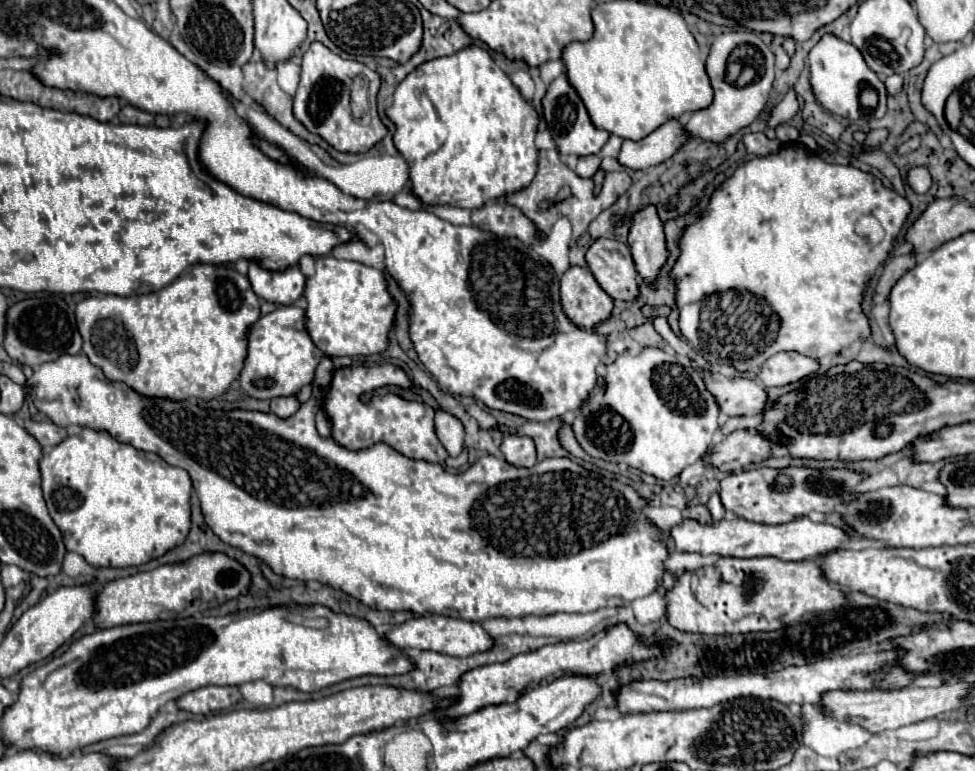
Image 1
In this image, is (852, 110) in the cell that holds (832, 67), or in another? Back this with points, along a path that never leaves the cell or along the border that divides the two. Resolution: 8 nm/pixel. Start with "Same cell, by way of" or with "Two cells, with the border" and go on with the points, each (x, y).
Same cell, by way of (841, 89)

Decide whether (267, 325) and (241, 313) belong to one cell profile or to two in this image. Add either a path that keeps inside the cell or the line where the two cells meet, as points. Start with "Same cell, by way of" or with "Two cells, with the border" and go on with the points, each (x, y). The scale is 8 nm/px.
Two cells, with the border (237, 384), (241, 371), (243, 371), (245, 359), (247, 358), (248, 334), (251, 332), (252, 324), (255, 324), (256, 320), (259, 320), (262, 315)

